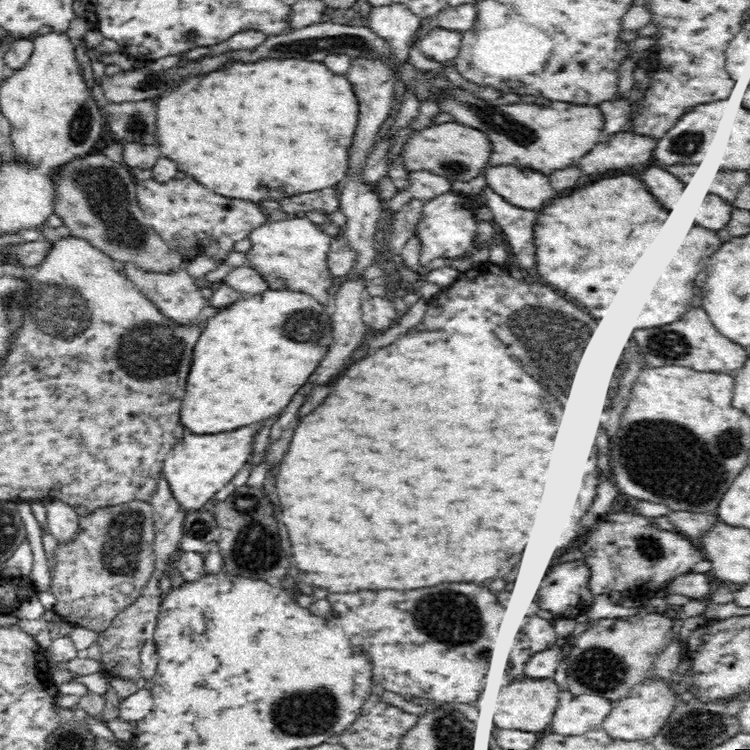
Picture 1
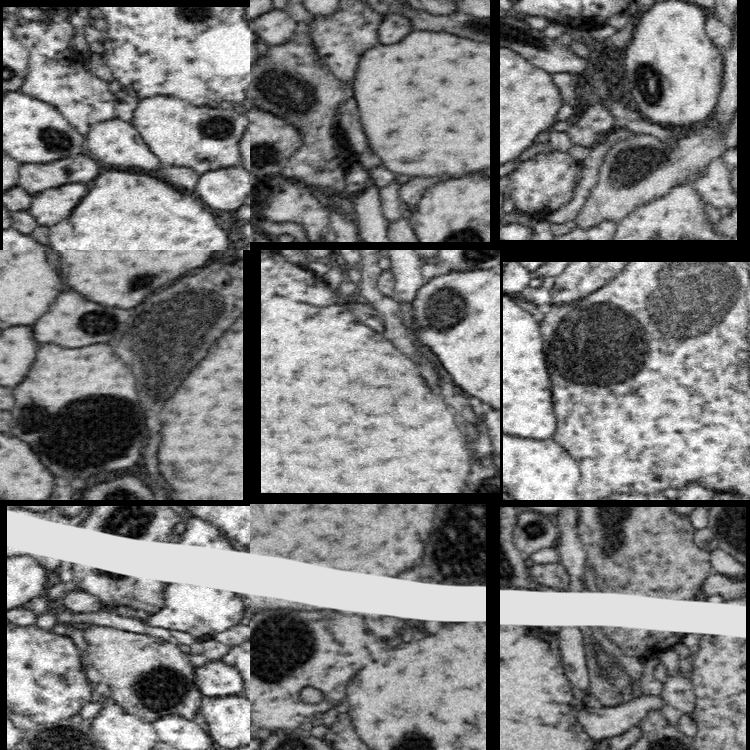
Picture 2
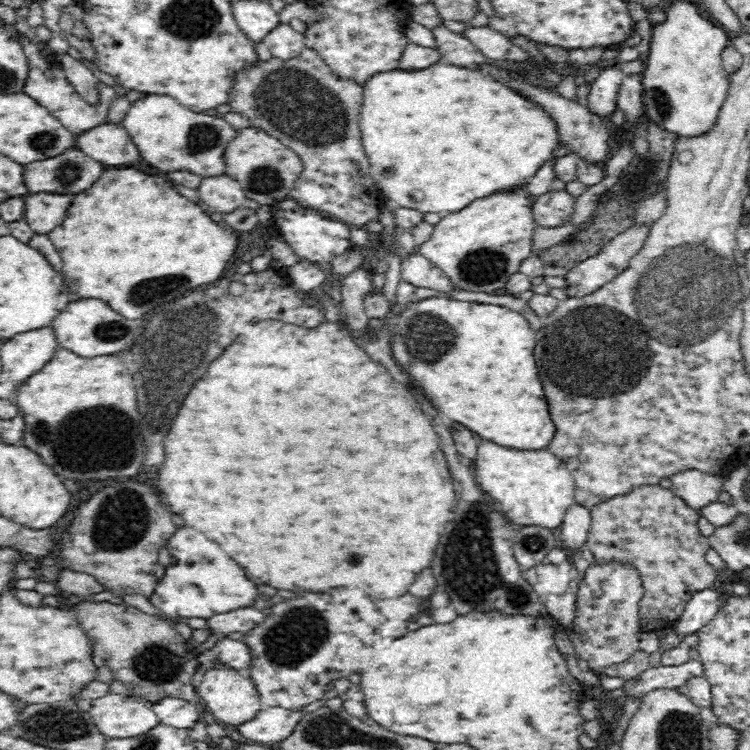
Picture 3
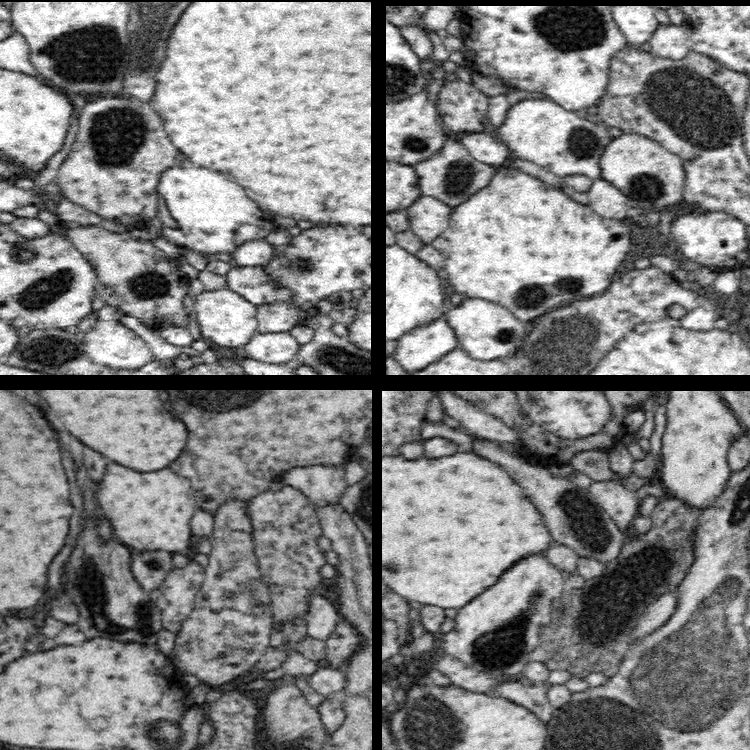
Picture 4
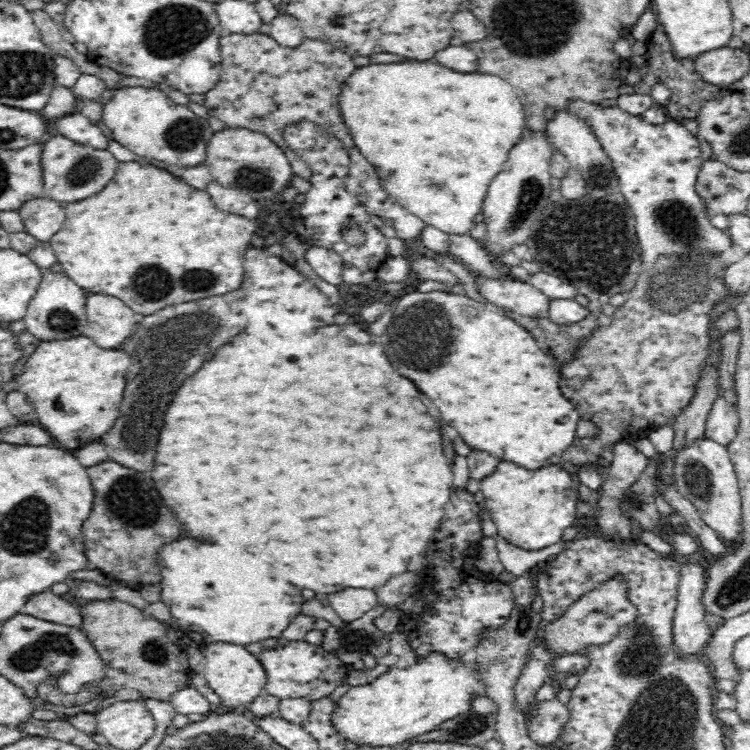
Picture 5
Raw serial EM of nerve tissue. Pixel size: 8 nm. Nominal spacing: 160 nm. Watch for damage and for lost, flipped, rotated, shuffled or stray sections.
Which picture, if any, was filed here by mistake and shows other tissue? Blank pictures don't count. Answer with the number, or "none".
none

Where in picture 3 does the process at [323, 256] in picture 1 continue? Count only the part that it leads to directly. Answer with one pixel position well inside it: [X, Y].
[478, 248]

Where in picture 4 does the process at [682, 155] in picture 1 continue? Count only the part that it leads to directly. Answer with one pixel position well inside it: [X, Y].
[407, 132]

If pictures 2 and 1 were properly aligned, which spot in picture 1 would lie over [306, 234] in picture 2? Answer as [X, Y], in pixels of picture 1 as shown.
[424, 256]

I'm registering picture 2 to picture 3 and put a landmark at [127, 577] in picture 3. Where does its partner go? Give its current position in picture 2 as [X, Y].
[131, 599]

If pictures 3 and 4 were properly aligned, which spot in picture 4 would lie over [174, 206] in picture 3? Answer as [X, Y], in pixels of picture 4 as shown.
[559, 211]

